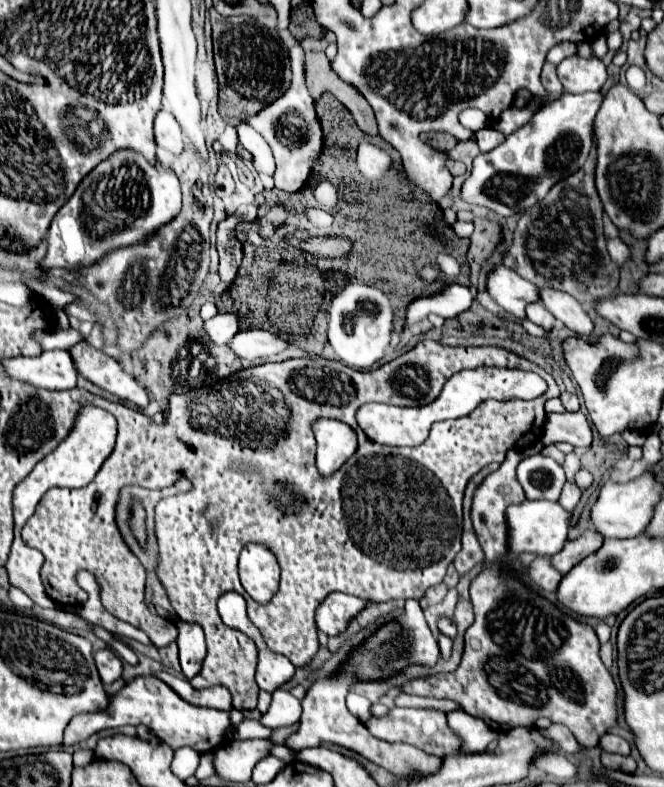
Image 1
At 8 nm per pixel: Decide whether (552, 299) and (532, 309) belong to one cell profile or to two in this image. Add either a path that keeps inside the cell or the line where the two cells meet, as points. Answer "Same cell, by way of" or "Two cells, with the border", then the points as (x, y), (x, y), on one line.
Two cells, with the border (539, 300), (543, 303), (543, 306), (545, 306), (545, 308), (547, 308), (547, 310), (549, 310), (549, 312), (556, 318), (557, 324)

